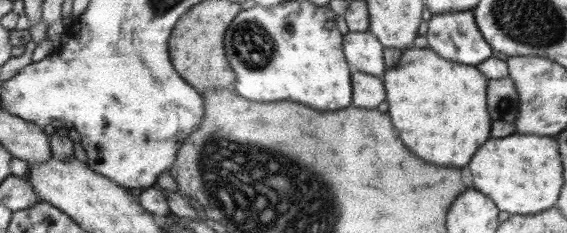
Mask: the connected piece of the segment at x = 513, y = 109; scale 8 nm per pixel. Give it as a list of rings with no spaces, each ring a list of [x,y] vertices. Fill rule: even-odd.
[[[510,77],[489,79],[487,85],[488,105],[492,105],[492,117],[498,121],[514,123],[518,116],[520,99]]]

